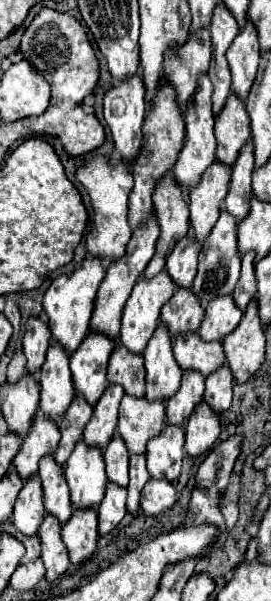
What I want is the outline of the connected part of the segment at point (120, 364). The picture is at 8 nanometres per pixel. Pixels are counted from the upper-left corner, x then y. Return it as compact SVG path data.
M117 344L113 356L109 358L107 382L119 384L129 396L145 396L145 366L139 354L131 354L125 346Z

